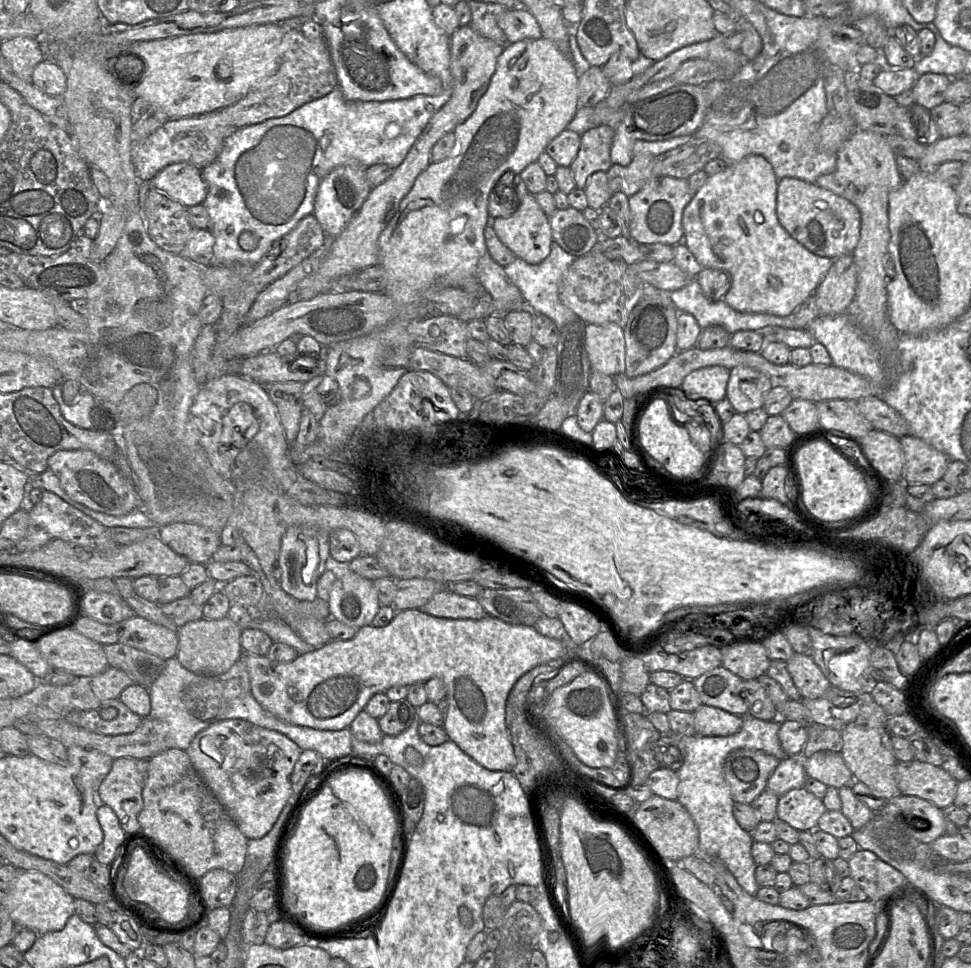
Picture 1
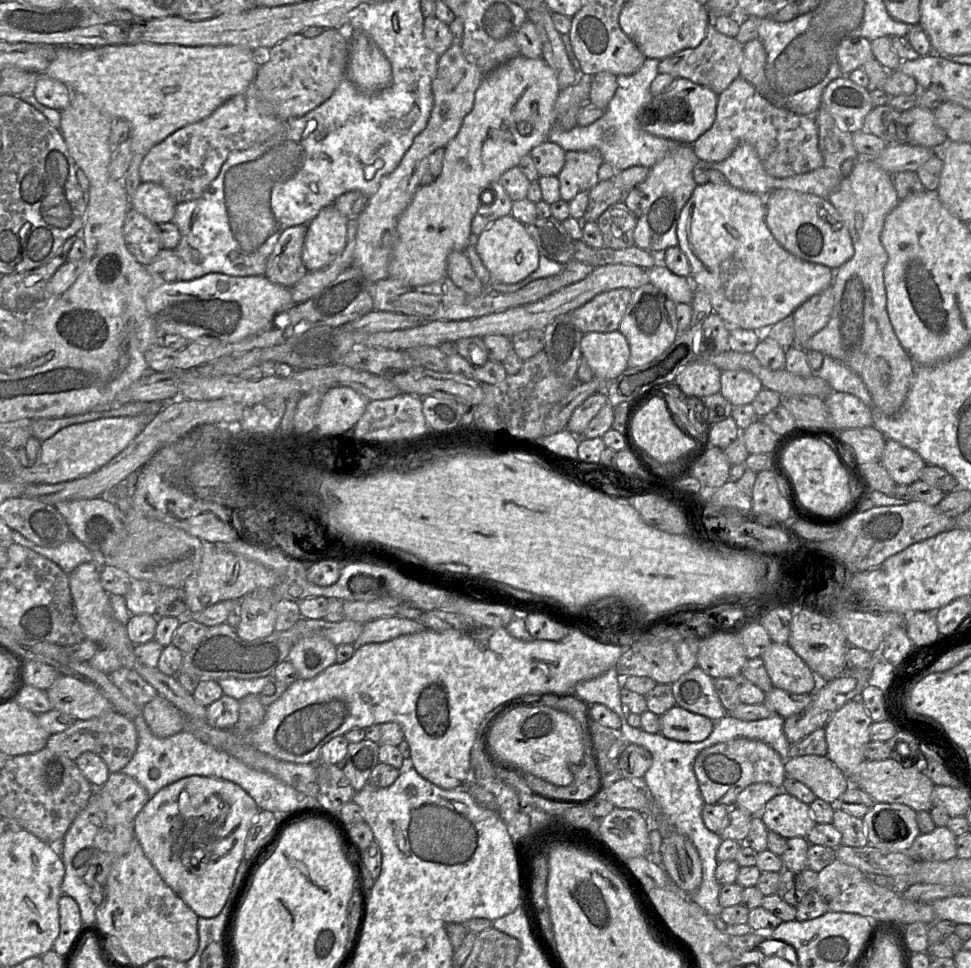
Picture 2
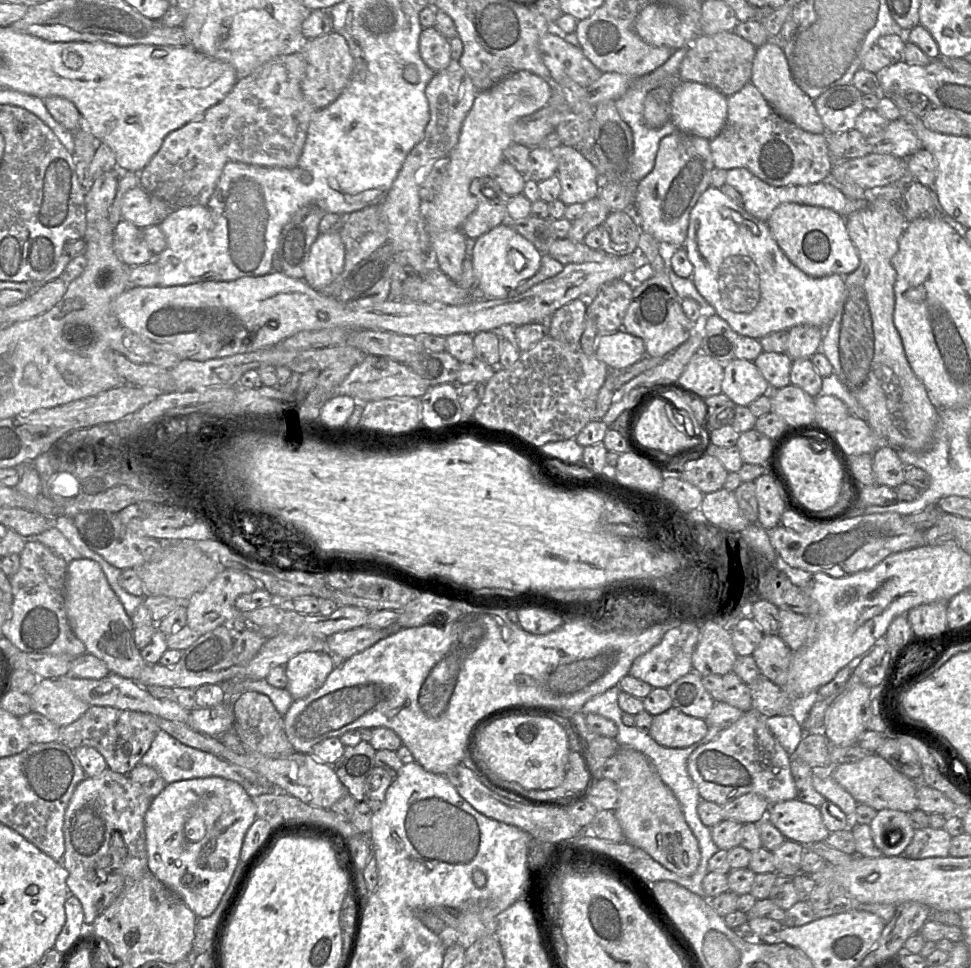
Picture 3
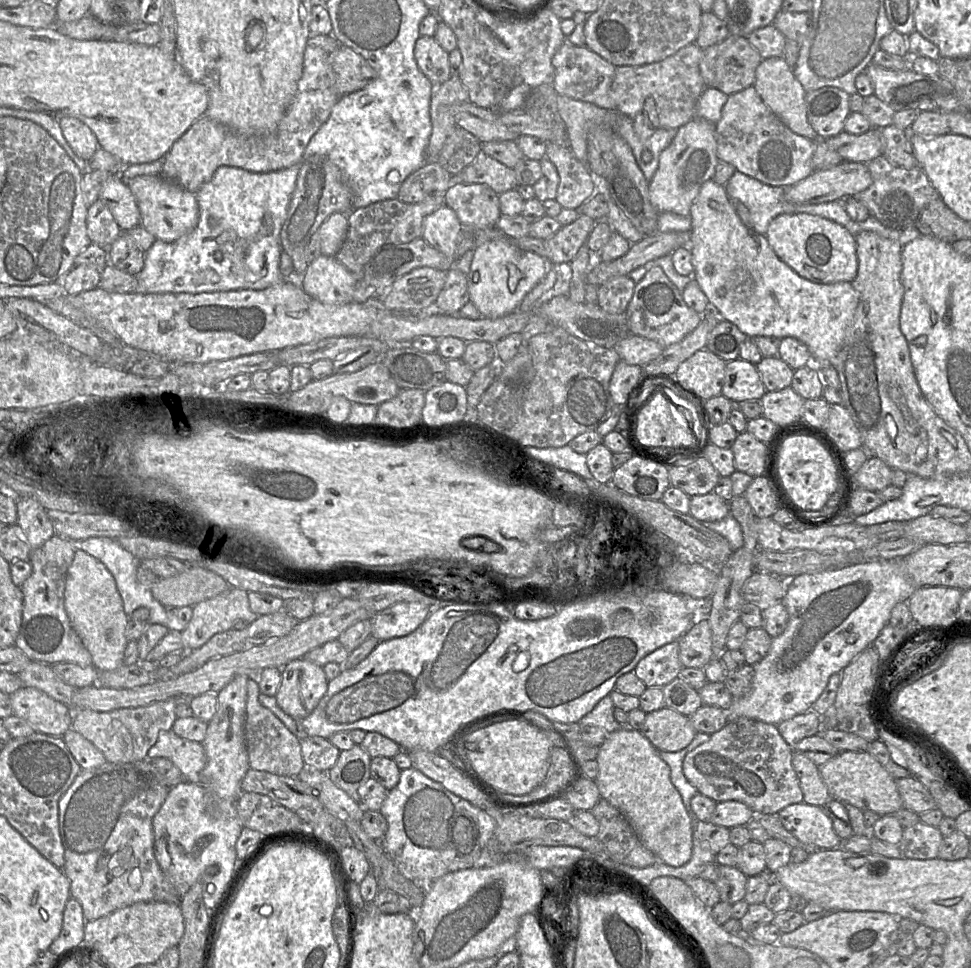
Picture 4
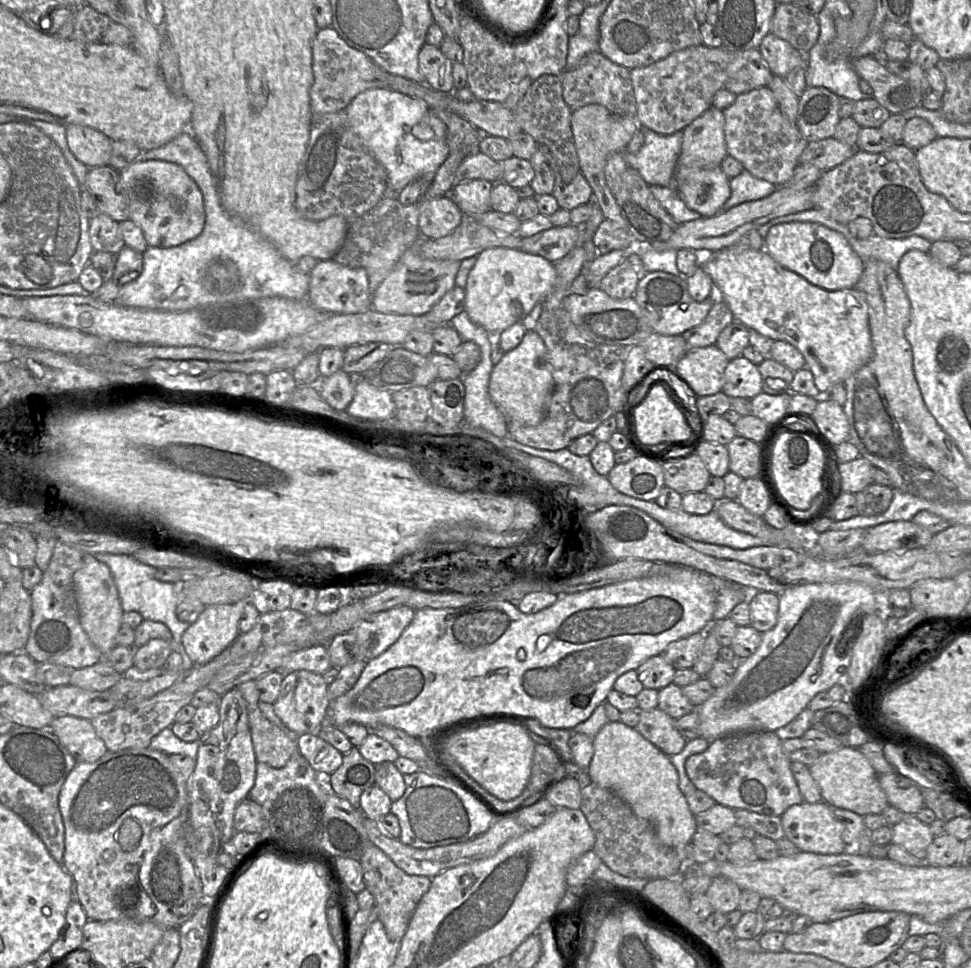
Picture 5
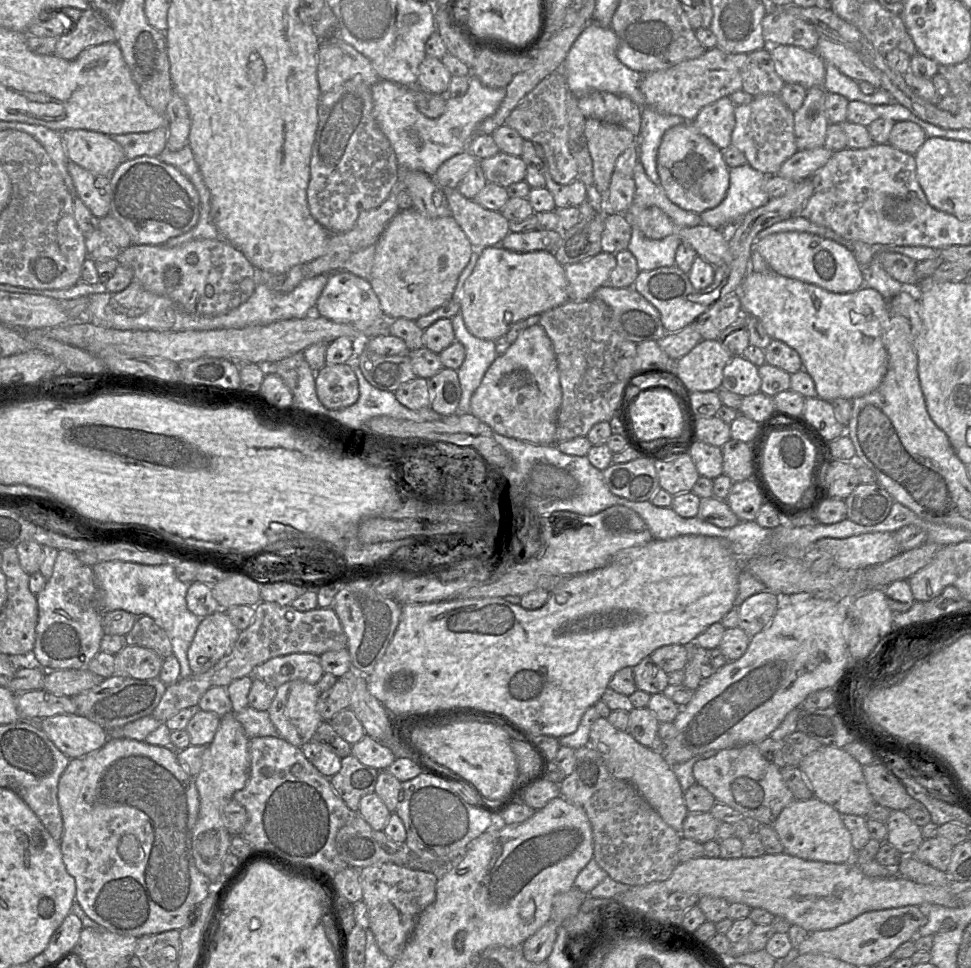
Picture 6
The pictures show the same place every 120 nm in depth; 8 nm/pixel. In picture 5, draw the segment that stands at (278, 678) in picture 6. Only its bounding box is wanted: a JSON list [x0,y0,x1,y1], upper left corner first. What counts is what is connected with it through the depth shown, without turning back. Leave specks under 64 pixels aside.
[281,645,332,675]

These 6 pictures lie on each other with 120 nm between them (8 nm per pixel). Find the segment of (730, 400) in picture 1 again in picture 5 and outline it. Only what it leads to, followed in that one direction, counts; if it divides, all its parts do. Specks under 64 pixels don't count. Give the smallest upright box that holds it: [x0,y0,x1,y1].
[722,355,763,398]

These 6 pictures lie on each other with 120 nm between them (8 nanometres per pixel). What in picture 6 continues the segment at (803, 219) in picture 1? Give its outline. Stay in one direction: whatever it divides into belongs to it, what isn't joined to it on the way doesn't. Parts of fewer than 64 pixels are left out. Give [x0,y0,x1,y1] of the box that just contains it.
[752,232,865,293]

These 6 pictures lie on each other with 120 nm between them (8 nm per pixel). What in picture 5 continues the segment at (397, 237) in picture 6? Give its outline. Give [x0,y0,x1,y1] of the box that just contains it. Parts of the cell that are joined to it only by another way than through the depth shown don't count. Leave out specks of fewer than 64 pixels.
[372,246,461,315]

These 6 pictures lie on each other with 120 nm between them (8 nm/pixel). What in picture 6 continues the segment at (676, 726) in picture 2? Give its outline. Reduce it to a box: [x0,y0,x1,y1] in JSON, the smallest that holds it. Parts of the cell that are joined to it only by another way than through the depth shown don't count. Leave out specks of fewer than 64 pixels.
[628,708,663,751]

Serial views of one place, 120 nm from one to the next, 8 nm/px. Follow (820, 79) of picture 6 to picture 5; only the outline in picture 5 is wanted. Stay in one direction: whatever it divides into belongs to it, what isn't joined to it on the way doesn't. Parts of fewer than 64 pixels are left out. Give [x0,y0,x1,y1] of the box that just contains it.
[758,32,807,78]

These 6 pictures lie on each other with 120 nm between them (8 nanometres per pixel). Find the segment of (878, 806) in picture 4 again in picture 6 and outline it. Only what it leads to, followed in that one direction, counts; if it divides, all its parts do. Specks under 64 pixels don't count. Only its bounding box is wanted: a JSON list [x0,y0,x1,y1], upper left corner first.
[798,745,875,816]

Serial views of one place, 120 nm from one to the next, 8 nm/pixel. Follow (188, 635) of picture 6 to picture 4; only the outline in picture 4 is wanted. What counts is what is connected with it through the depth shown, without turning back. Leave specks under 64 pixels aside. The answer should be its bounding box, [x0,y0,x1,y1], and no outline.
[69,537,167,626]

